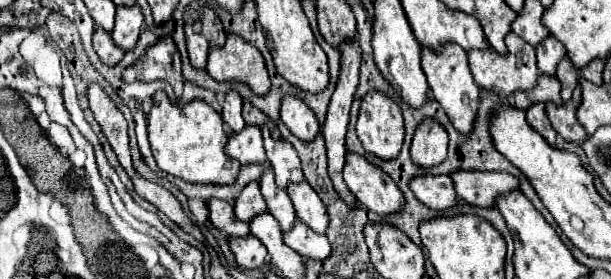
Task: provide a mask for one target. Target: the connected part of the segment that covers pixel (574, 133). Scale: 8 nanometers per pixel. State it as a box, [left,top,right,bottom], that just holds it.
[546,85,588,143]

